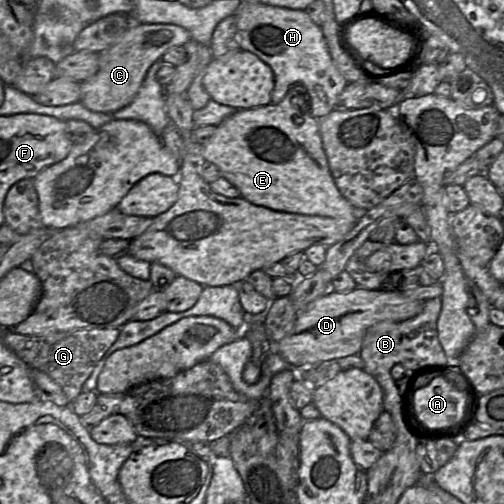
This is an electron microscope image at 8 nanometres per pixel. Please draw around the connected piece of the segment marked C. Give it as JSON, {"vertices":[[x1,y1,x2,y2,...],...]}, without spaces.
{"vertices":[[131,24,118,41,99,53,98,71,84,82,81,82,80,102,89,110,113,114,130,104,137,95,148,70,163,54,173,46,183,46,192,39,189,32,172,24]]}

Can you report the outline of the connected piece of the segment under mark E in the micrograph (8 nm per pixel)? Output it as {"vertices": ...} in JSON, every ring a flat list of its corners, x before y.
{"vertices":[[294,86,278,104,268,104,267,106,260,106,252,109,237,110,216,127,217,129,214,135,206,144,201,146,202,157,206,161,214,163,220,170,221,176,224,176,225,179,233,184,240,191,241,197,245,200,254,205,279,212,329,218,356,217,356,219,358,219,358,213,361,211,357,211,353,205,341,195,331,175,322,144,318,120,310,113,309,100,302,87]]}

